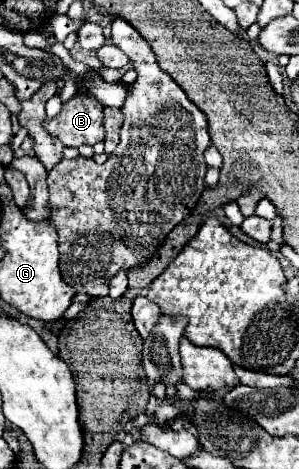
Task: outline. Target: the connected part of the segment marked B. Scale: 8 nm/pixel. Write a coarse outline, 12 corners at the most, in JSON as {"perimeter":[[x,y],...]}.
{"perimeter":[[87,90],[43,126],[65,146],[105,140],[103,104]]}

